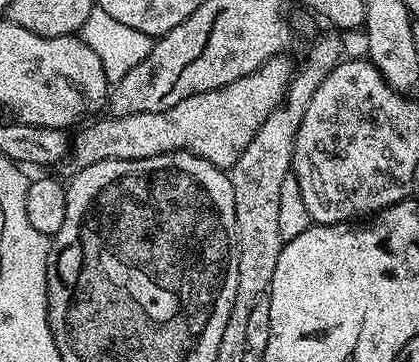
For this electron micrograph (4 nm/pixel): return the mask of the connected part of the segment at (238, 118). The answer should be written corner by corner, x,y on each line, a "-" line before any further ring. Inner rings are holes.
279,56
279,57
273,58
272,60
268,60
258,69
258,71
255,74
249,74
248,76
244,76
240,80
232,80
231,82
229,82
229,84
227,84
227,86
221,86
220,88
216,88
212,92
200,92
196,96
188,96
184,100
180,100
180,104
176,104
175,106
173,106
172,108
168,108
164,112
156,112
155,114
153,114
152,112
136,112
135,114
129,114
128,116
105,116
106,118
99,117
97,120
94,120
94,121
99,120
99,122
91,121
89,124
86,124
86,125
91,124
91,126
86,126
83,128
82,131
79,132
78,135
76,133
73,135
72,162
74,158
74,162
76,164
75,167
81,168
83,166
91,166
92,164
96,164
97,162
103,162
104,160
144,160
145,158
151,158
152,156
160,156
161,154
176,154
179,152
185,152
188,154
197,154
199,158
208,160
209,162
212,163
212,165
219,166
219,168
221,168
222,170
229,171
230,167
236,164
236,160
240,160
240,152
244,152
244,148
248,148
248,144
252,144
252,136
256,136
256,132
260,132
260,126
264,124
266,120
268,120
268,116
270,115
270,113
272,113
272,111
274,111
277,106
280,106
282,104
282,101
286,99
286,88
287,86
290,85
290,79
292,77
292,65
290,66
290,62
288,59
289,57

